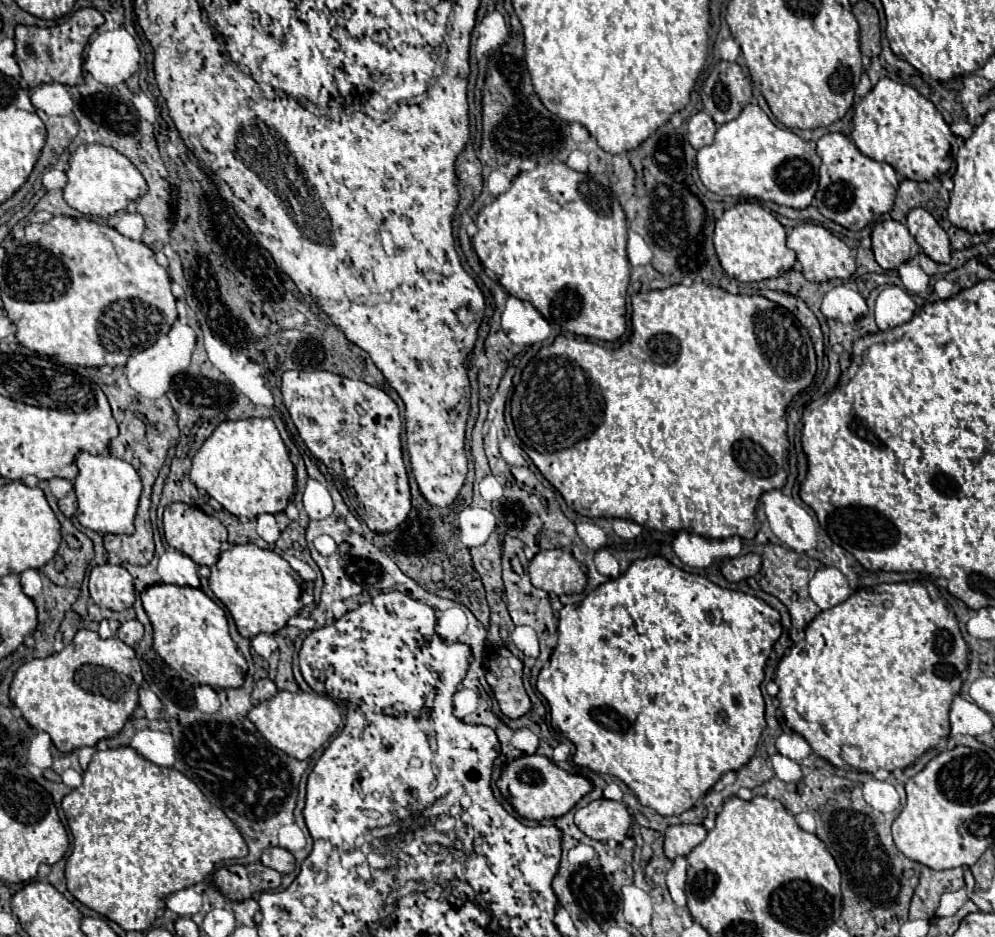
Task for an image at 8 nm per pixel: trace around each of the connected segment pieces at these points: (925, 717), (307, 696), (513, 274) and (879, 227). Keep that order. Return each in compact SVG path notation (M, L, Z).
M882 583L882 585L858 589L844 603L838 603L836 607L822 611L818 617L814 617L810 621L810 625L806 627L806 637L800 643L796 643L788 651L786 657L782 657L782 661L776 669L776 679L774 679L780 687L780 693L778 693L780 711L784 713L786 725L790 729L794 729L796 733L800 733L808 741L812 751L818 757L830 761L834 767L840 767L846 771L852 771L852 769L866 771L866 773L874 773L876 769L886 769L886 771L906 769L908 765L912 765L916 761L916 757L920 757L928 749L936 747L940 743L940 739L950 735L948 711L950 711L952 699L960 691L962 671L968 665L966 657L968 657L968 645L958 629L958 619L956 619L954 611L948 607L946 599L940 595L940 591L932 583L892 583L892 585Z
M278 691L272 699L252 707L248 717L258 727L258 731L268 739L268 743L296 759L308 759L332 737L332 733L338 729L342 721L340 709L332 699L304 691L300 693Z
M548 163L548 165L542 165L542 167L536 167L532 171L522 171L518 173L514 179L512 179L512 187L502 193L500 197L496 197L492 203L488 203L486 207L480 209L478 213L478 219L476 219L476 225L478 225L478 231L476 235L472 237L472 243L476 247L476 253L482 261L482 265L490 271L496 273L496 279L500 281L500 285L512 295L512 297L518 297L518 299L524 299L528 303L532 303L542 315L544 319L548 319L550 325L562 329L562 331L568 331L568 333L574 333L574 335L580 335L580 337L586 337L586 339L596 339L596 341L616 341L620 339L620 335L626 331L626 289L628 289L628 279L630 279L630 261L628 261L628 255L626 255L626 237L628 237L628 223L626 223L626 215L624 215L624 209L618 201L618 197L614 195L614 191L610 187L606 187L604 183L596 181L598 189L594 191L592 181L588 179L586 173L578 173L574 169L570 169L566 163Z
M880 221L872 229L872 251L876 263L886 269L898 269L902 263L910 261L920 253L920 245L908 233L908 229L898 221Z

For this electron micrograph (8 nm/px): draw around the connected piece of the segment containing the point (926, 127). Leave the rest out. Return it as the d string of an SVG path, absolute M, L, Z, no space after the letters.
M882 77L876 83L876 87L866 97L862 97L862 101L854 109L852 123L854 123L854 129L850 137L866 157L874 161L890 163L898 175L902 175L904 179L912 179L912 181L932 181L944 175L953 164L952 149L958 149L956 136L946 121L942 119L934 103L928 101L924 95L920 95L914 87L896 83L888 77Z

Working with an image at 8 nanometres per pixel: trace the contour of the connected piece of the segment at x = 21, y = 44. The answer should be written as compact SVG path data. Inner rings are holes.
M78 9L64 23L54 27L16 27L16 57L20 59L22 79L28 87L36 87L42 83L62 83L62 85L78 85L82 83L82 53L88 43L88 37L104 23L104 17L96 9Z

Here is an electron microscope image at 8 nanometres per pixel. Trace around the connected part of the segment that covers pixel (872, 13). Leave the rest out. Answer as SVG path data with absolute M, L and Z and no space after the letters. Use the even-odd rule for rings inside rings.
M858 1L852 7L854 17L860 23L860 51L866 57L878 57L880 55L880 21L876 9L868 1Z

